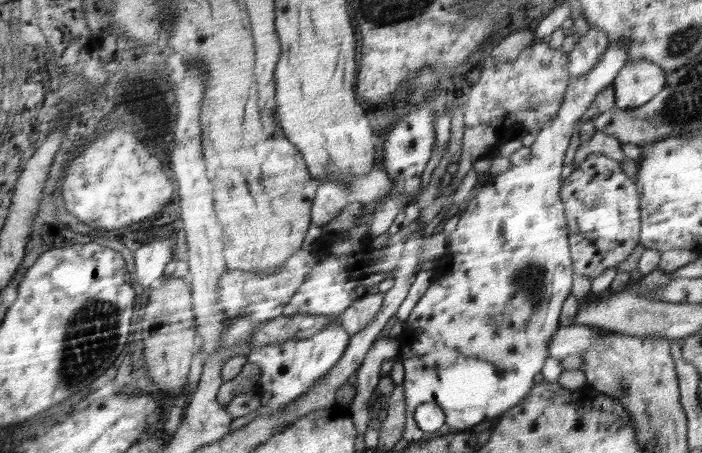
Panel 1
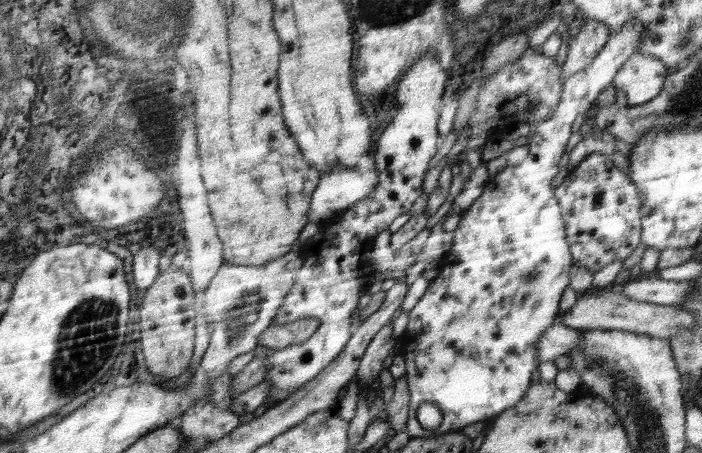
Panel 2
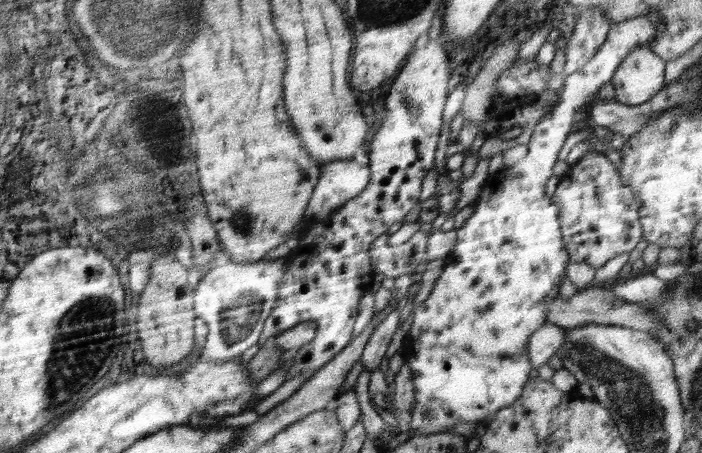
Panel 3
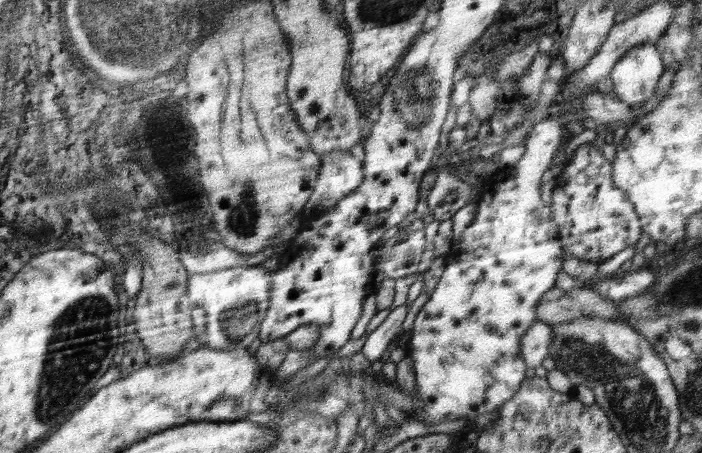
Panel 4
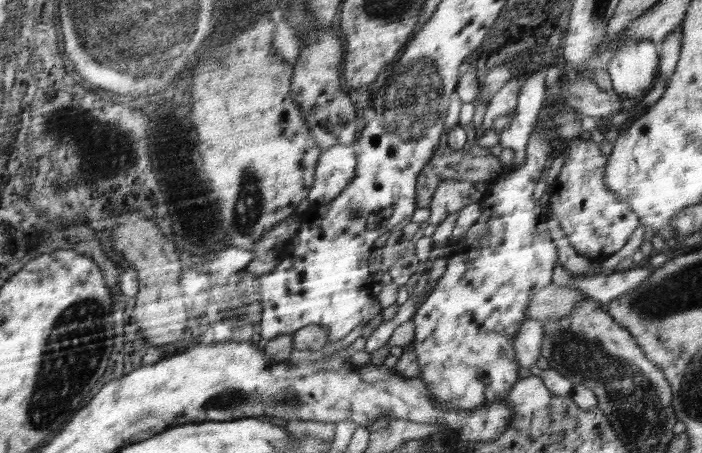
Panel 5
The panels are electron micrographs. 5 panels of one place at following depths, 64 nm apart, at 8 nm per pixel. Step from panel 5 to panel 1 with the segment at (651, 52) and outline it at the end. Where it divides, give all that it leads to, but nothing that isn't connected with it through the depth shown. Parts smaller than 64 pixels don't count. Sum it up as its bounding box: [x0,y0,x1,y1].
[613,62,667,110]

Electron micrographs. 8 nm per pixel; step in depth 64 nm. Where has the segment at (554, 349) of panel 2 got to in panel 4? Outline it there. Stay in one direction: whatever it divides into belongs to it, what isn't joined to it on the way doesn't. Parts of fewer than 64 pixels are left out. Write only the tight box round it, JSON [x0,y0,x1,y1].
[522,320,554,369]

